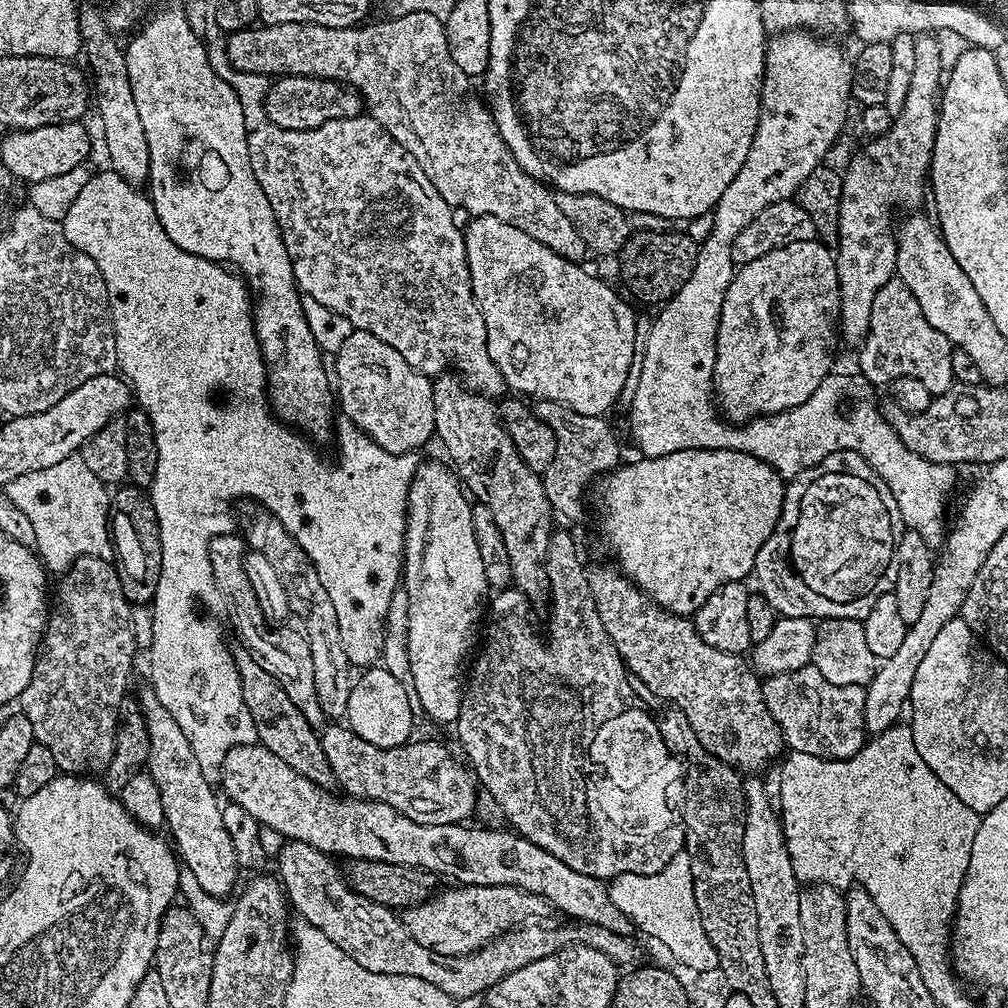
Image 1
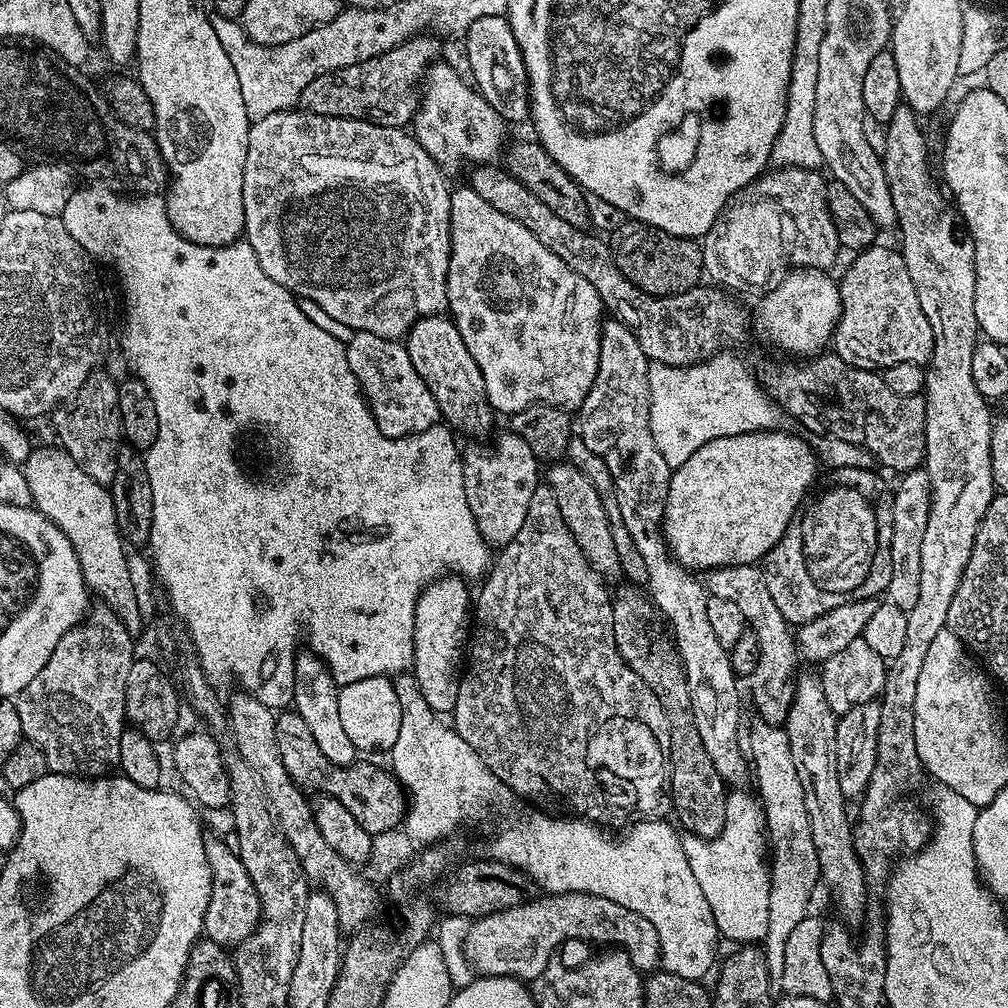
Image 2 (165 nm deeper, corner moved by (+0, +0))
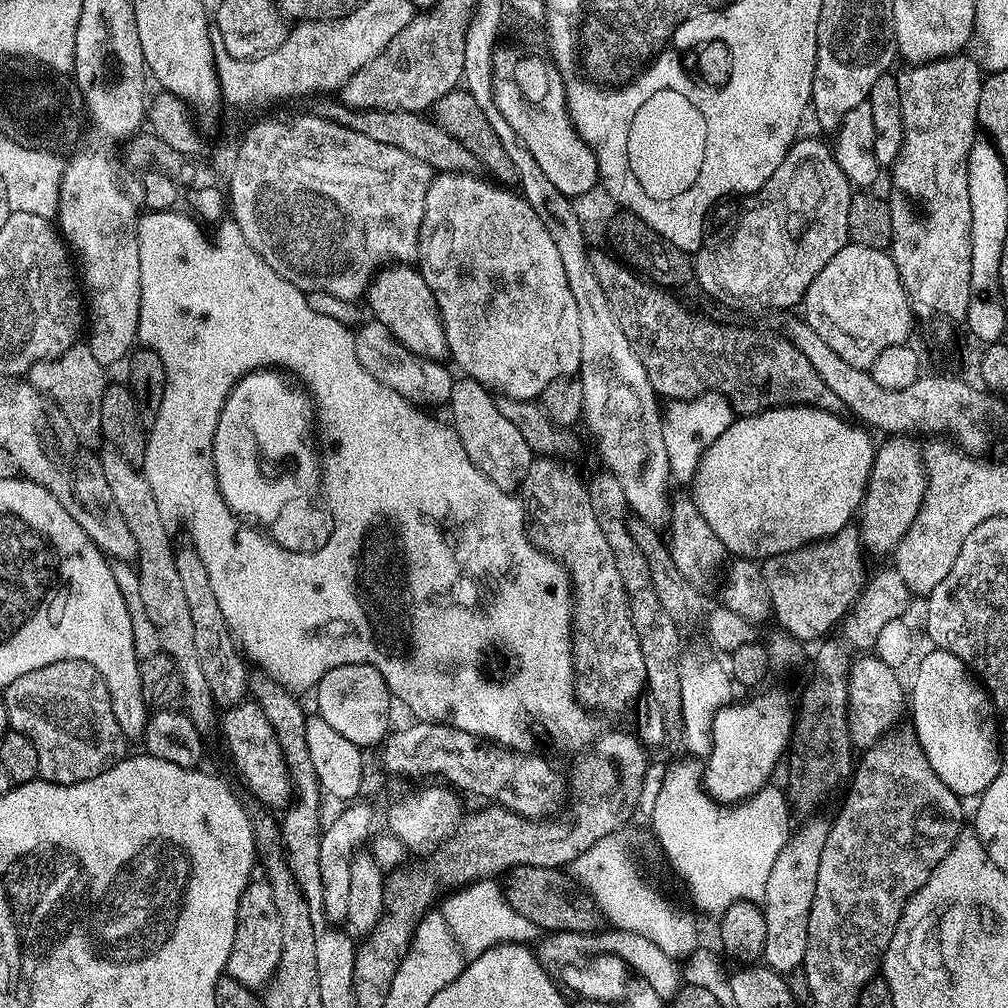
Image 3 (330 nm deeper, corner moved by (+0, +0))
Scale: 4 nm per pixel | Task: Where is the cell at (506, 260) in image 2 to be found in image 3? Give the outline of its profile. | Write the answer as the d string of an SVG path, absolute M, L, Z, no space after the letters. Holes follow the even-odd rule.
M441 172L428 185L426 198L426 220L432 224L432 233L427 233L426 243L422 248L422 275L424 281L430 286L430 290L436 299L436 305L440 310L440 317L444 319L444 329L448 338L448 349L451 359L457 360L465 368L471 379L477 380L481 386L499 394L509 400L535 401L555 380L567 380L575 377L580 370L582 362L582 322L578 302L575 301L574 291L567 280L567 270L562 262L562 254L558 252L554 238L550 230L541 220L539 211L532 208L523 195L507 192L488 180L475 180L475 175L466 172Z

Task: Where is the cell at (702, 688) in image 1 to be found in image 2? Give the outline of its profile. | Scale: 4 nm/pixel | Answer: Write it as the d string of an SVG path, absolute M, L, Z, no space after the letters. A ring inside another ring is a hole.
M552 462L546 468L546 484L552 489L554 498L558 498L558 510L562 510L562 518L578 546L582 546L582 554L586 554L586 562L594 566L594 570L605 578L621 575L618 562L618 550L614 550L614 538L610 530L610 518L606 514L606 506L602 506L602 498L598 490L594 490L594 482L582 474L570 462Z

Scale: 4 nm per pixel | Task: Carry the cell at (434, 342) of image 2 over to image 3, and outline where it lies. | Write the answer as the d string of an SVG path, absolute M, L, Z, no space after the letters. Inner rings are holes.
M385 266L372 277L366 293L366 301L372 307L375 323L386 326L394 338L406 350L410 350L425 362L444 362L449 359L448 338L444 319L436 305L430 286L419 271L412 266Z

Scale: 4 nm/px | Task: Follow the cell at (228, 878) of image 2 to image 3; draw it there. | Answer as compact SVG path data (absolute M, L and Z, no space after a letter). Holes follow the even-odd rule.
M250 882L245 886L242 898L238 902L234 946L230 950L226 972L227 975L245 984L247 988L260 990L276 973L276 963L280 960L282 950L282 922L274 900L272 885L267 882L256 883Z

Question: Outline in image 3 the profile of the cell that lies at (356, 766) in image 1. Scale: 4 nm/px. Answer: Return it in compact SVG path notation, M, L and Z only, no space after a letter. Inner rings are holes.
M241 702L227 709L229 712L219 717L218 728L224 731L224 740L228 743L228 748L232 751L232 760L240 767L242 775L248 779L248 784L252 787L254 795L258 796L262 803L269 804L272 808L287 809L294 796L294 783L288 769L288 762L284 757L284 751L280 745L278 734L266 718L266 714L261 712L259 707L252 702Z

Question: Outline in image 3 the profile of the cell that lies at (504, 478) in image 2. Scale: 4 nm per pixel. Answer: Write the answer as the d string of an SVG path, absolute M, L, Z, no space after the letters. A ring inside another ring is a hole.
M457 379L453 383L450 397L450 409L452 408L452 416L456 419L456 433L460 436L466 454L470 454L470 462L474 462L474 466L478 466L478 470L482 470L501 490L509 494L515 493L523 485L530 470L534 459L533 450L526 438L522 438L516 421L502 414L493 393L477 380L463 379Z

